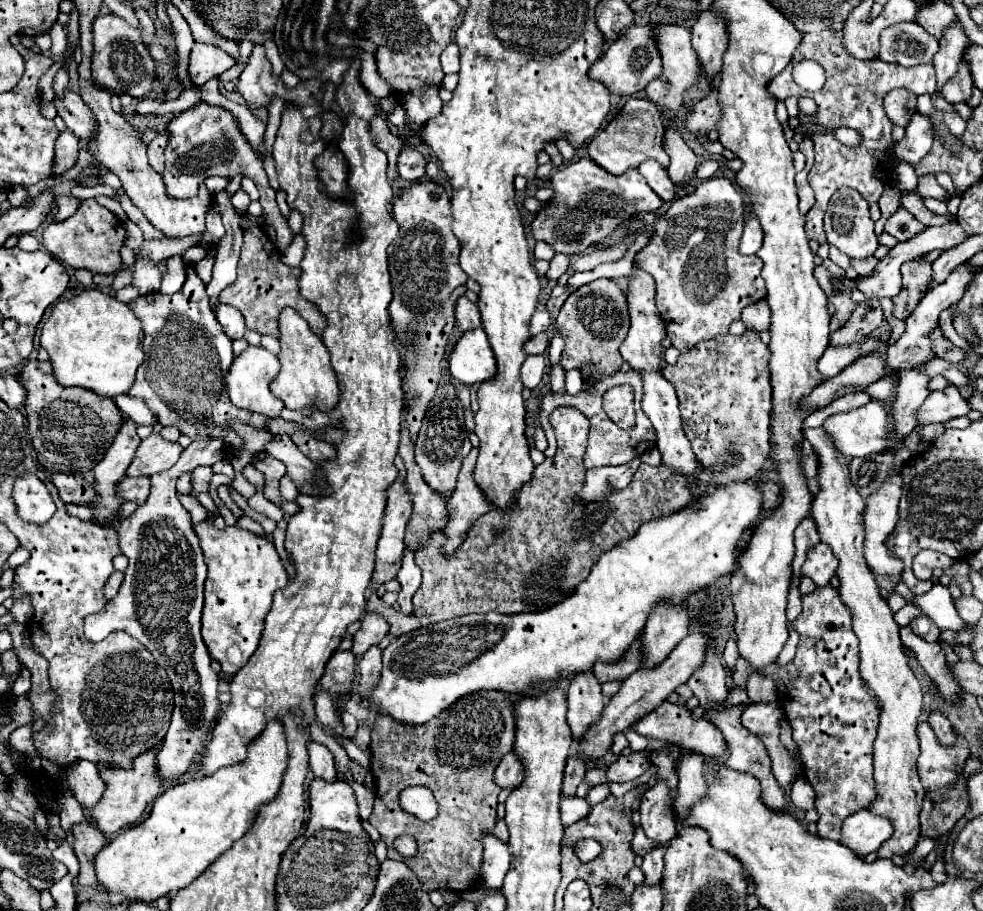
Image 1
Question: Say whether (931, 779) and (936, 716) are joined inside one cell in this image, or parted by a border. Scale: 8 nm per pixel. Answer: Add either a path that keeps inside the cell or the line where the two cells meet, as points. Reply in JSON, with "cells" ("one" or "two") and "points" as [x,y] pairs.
{"cells":"two","points":[[928,721],[940,742],[945,745],[953,745],[957,735]]}

